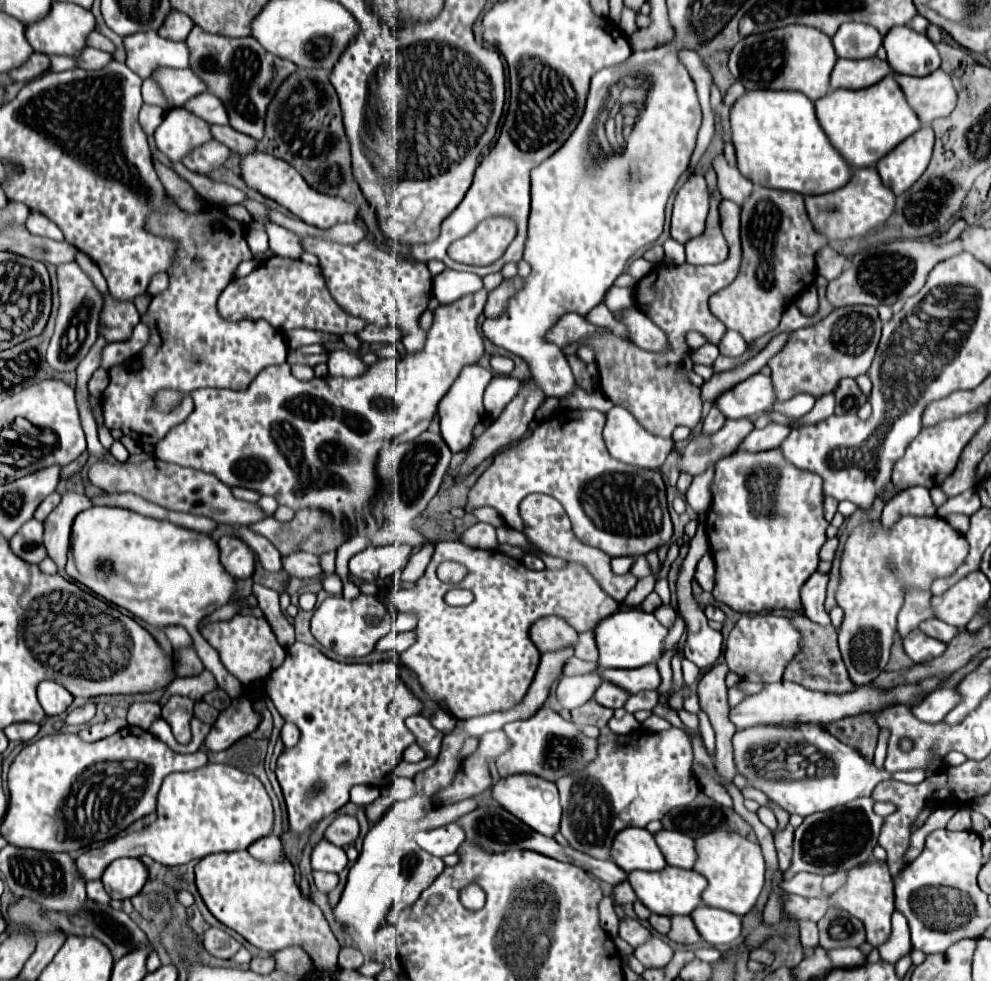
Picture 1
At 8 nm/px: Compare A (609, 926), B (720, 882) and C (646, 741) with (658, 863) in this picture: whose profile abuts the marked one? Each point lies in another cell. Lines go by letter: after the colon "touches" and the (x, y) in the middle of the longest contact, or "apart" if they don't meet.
A: apart
B: apart
C: touches (617, 835)

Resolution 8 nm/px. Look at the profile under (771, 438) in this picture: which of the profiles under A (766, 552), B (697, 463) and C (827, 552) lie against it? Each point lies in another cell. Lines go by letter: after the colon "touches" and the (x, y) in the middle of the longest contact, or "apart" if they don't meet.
A: touches (758, 451)
B: touches (745, 437)
C: apart

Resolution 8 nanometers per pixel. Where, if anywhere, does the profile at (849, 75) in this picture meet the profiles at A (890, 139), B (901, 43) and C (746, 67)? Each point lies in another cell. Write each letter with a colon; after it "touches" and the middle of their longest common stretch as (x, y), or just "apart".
A: touches (861, 88)
B: touches (889, 65)
C: touches (832, 73)

